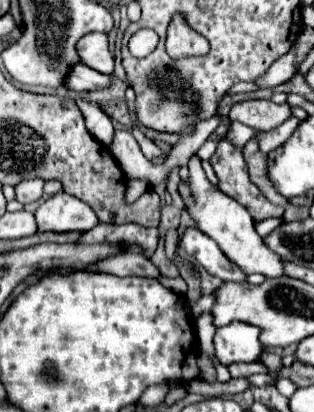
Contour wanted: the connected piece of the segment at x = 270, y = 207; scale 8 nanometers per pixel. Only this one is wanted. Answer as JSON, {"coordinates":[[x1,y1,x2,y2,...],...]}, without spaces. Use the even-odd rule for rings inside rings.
{"coordinates":[[220,140,216,152,210,156,210,164,220,180,220,190,242,204,256,222,266,218,282,218,284,208,268,202,250,182,242,148,234,146,230,140]]}

